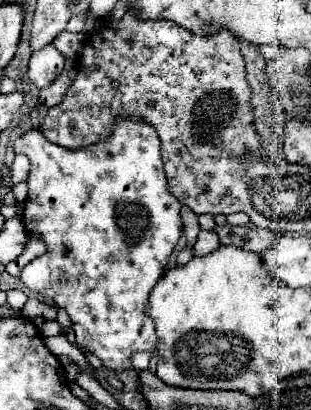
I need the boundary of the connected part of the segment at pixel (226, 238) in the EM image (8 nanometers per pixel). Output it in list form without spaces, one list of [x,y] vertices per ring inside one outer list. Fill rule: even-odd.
[[[254,223],[214,227],[214,231],[218,233],[220,243],[244,247],[244,249],[256,251],[256,253],[264,253],[266,247],[272,247],[272,243],[276,243],[276,239],[280,237],[280,233],[272,233],[270,229],[256,227]]]

